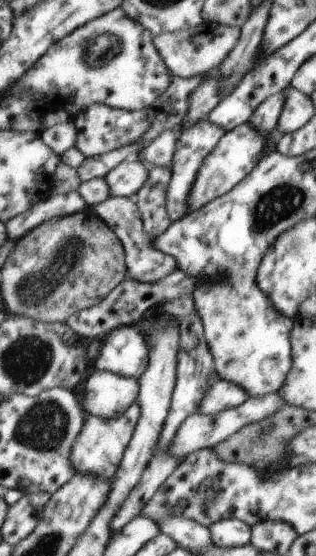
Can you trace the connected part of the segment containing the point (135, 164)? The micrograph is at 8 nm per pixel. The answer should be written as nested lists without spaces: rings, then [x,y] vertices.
[[[126,160],[105,176],[112,197],[135,198],[137,192],[149,179],[149,166],[142,161]]]

